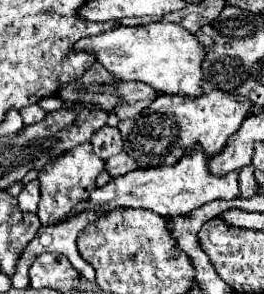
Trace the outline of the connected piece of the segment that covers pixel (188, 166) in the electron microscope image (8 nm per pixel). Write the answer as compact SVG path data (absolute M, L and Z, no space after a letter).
M191 151L191 155L183 155L175 167L147 167L115 177L107 185L97 187L91 193L89 203L81 203L73 215L89 207L99 207L105 213L113 211L115 207L141 207L151 209L163 217L177 217L191 213L193 209L215 199L237 199L241 171L233 171L231 175L211 175L211 171L207 171L207 161L209 159L203 155L203 151Z

